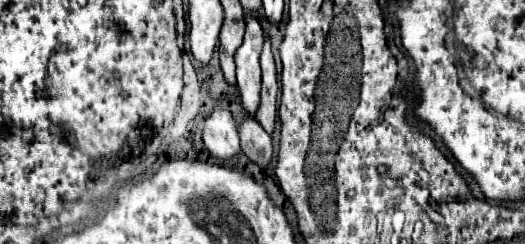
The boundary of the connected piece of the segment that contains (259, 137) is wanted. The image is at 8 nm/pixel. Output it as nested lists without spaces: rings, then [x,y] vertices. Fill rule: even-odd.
[[[247,118],[239,126],[239,136],[241,136],[243,154],[259,168],[267,168],[273,158],[273,140],[261,128],[261,124],[257,124],[253,118]]]

